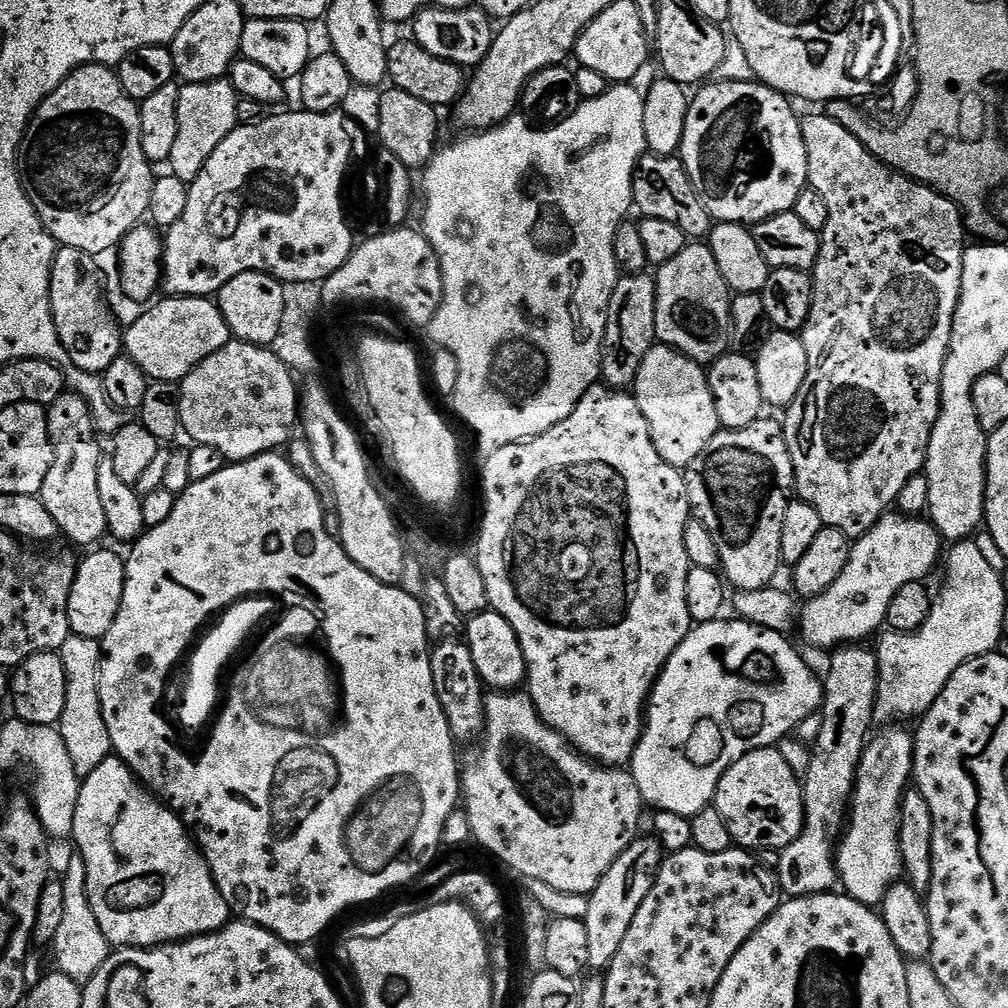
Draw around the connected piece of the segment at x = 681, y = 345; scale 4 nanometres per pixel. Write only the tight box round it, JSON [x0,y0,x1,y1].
[655,242,732,366]

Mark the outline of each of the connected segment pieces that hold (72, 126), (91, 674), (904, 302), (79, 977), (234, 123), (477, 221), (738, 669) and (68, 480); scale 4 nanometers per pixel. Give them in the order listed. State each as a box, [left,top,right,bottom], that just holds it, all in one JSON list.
[[18,64,154,254],[58,635,113,778],[783,114,966,538],[50,854,110,986],[166,79,241,184],[422,82,648,454],[630,618,824,818],[39,390,108,546]]

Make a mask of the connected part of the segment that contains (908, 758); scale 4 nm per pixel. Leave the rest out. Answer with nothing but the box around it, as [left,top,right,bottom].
[838,726,914,905]

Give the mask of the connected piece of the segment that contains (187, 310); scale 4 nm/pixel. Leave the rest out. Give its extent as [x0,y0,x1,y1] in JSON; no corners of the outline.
[122,296,233,382]

